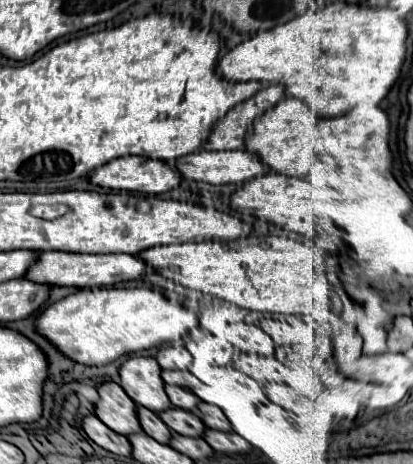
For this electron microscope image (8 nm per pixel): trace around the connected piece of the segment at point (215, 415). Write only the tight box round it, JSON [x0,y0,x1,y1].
[199,402,231,432]

